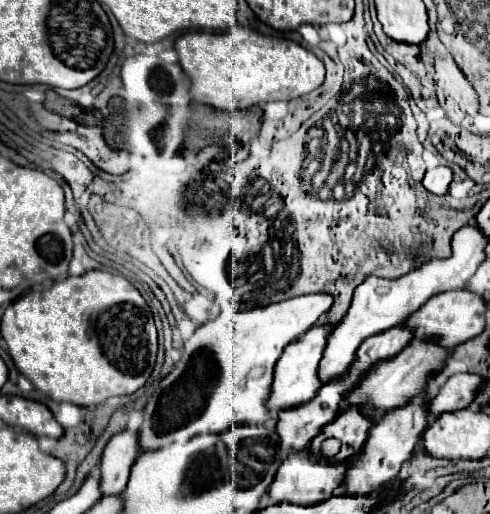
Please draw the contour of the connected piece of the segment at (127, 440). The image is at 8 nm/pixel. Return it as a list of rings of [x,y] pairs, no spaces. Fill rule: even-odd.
[[[124,429],[110,439],[100,463],[100,485],[104,495],[118,495],[122,493],[122,489],[126,489],[130,465],[134,465],[138,453],[140,449],[136,431]]]

